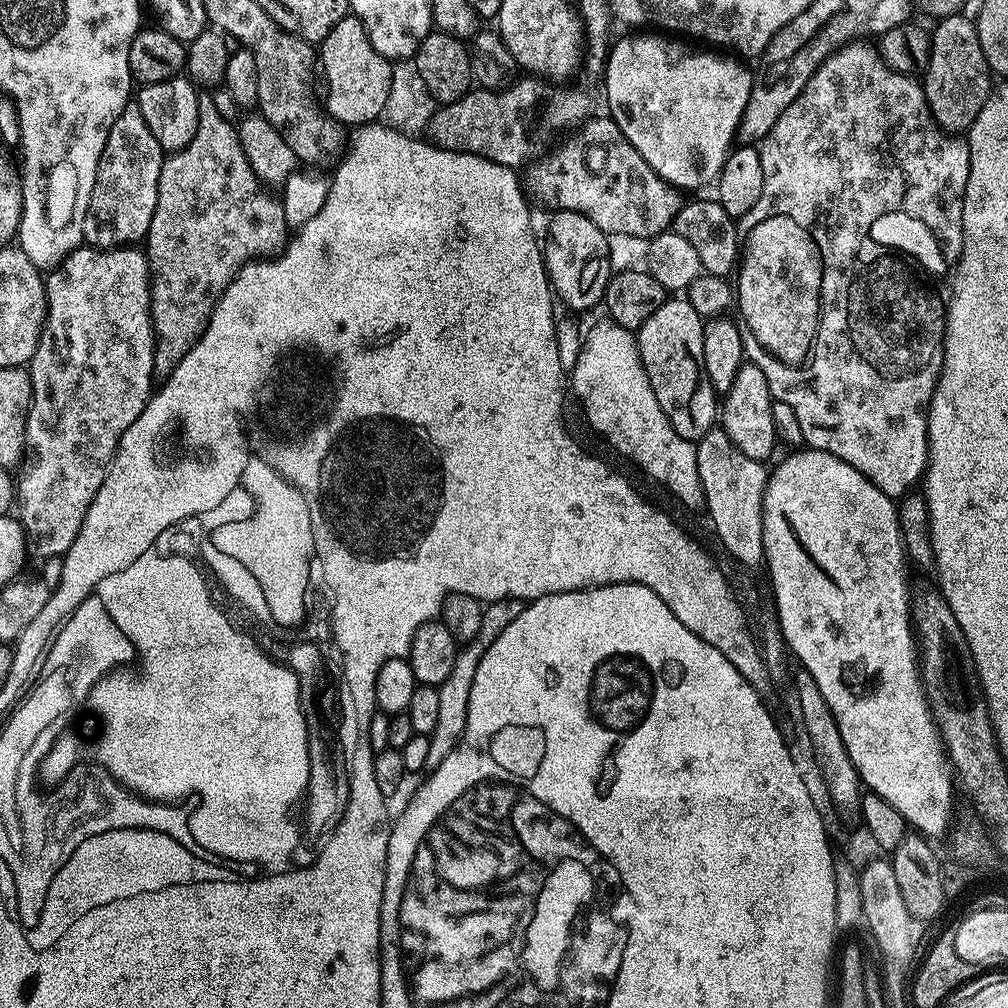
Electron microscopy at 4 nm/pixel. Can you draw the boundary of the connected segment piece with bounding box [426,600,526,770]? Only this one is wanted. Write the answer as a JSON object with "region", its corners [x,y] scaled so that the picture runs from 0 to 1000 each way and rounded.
{"region":[[[519,595],[487,596],[480,604],[478,625],[471,634],[453,646],[450,665],[446,667],[446,673],[433,683],[435,720],[431,720],[428,730],[425,731],[427,749],[423,751],[423,763],[434,762],[438,756],[438,752],[442,752],[442,748],[446,748],[446,744],[450,744],[454,740],[454,736],[462,724],[462,708],[466,700],[466,681],[470,681],[470,665],[474,665],[474,657],[478,657],[478,649],[482,649],[482,645],[488,640],[490,633],[494,633],[494,629],[498,629],[498,625],[502,625],[502,621],[506,621],[506,617],[510,617],[510,613],[514,613],[514,609],[518,609],[521,602],[522,599]]]}

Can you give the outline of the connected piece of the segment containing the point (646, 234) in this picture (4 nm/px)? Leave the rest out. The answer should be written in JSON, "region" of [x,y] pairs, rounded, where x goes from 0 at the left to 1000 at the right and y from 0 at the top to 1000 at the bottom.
{"region":[[[599,113],[593,115],[584,118],[565,137],[568,139],[563,140],[552,153],[550,151],[531,164],[536,187],[553,202],[551,204],[553,207],[561,210],[576,210],[601,232],[606,232],[608,235],[628,234],[631,238],[646,239],[648,235],[657,233],[670,223],[671,213],[675,211],[677,205],[676,191],[660,183],[656,175],[649,173],[649,169],[645,169],[637,153],[633,153],[633,149],[625,145],[625,141],[609,120]]]}

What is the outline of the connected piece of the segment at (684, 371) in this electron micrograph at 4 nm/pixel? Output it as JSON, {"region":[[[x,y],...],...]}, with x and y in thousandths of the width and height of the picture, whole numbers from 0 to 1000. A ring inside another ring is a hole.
{"region":[[[663,296],[631,329],[637,363],[653,394],[653,403],[661,407],[665,423],[669,423],[677,435],[688,438],[696,436],[712,417],[712,391],[706,385],[696,355],[698,322],[699,318],[682,296]]]}

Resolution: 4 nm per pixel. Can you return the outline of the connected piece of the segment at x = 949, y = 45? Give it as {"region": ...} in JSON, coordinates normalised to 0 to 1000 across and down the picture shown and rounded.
{"region":[[[957,16],[938,17],[928,25],[929,29],[924,29],[923,62],[915,72],[921,108],[925,110],[929,124],[941,133],[959,132],[986,86],[986,72],[978,62],[978,54],[974,54],[974,42],[970,42],[968,25]]]}

